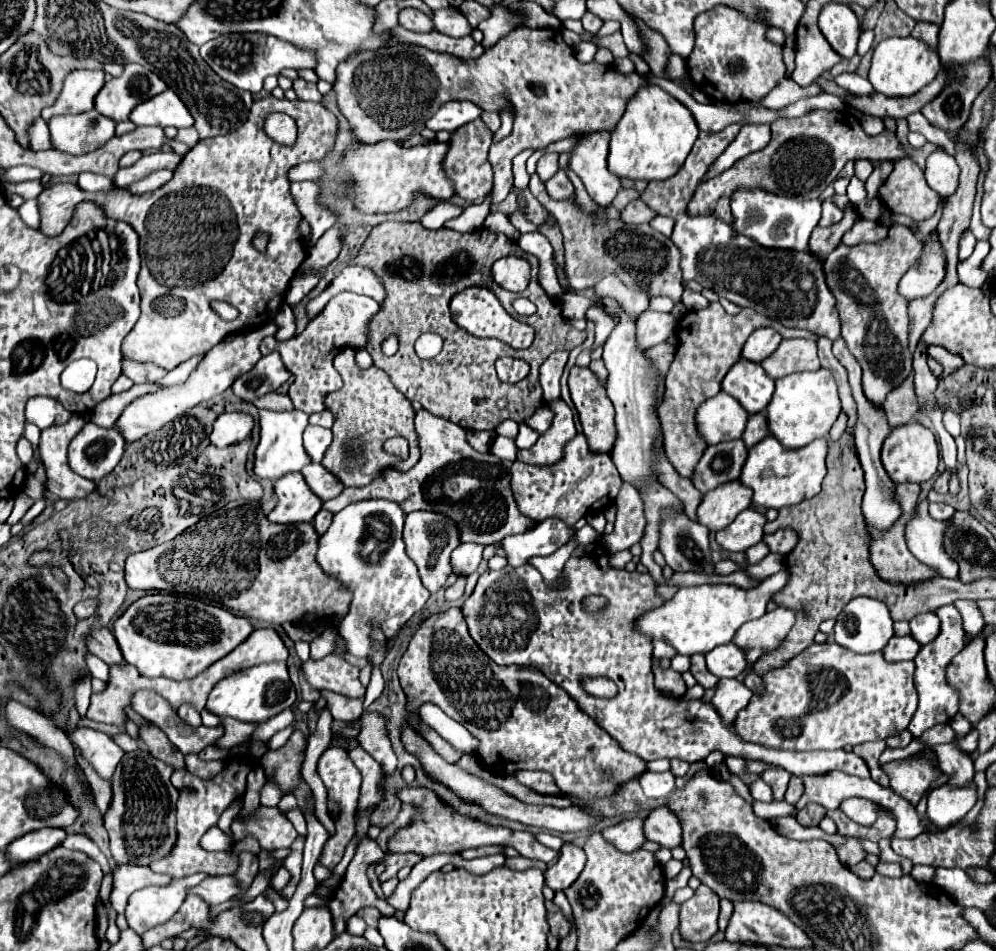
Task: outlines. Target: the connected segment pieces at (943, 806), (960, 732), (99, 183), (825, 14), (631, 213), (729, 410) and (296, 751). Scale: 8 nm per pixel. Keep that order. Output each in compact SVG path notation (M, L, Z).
M951 785L935 787L927 797L927 817L939 829L947 829L961 821L977 801L975 787L959 789Z
M957 713L951 719L950 725L957 733L957 737L965 736L972 729L972 725L960 713Z
M81 173L77 183L85 191L107 191L113 187L111 179L103 177L103 175L95 175L95 173Z
M827 3L819 15L819 29L843 59L851 59L855 55L861 35L861 21L851 11L851 7Z
M633 199L619 215L623 223L647 223L651 217L655 217L655 211L651 211L647 205L643 205L641 199Z
M721 391L699 405L695 413L697 435L707 445L739 439L743 435L747 417L749 415L743 411L743 407L735 399L727 397L727 393Z
M295 731L281 749L263 757L265 773L275 775L283 793L293 791L293 787L297 783L297 773L301 769L303 751L305 751L305 737L299 731Z

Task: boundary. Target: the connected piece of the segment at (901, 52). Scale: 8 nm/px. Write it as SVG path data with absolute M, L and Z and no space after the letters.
M893 37L893 39L881 41L875 47L873 59L871 59L871 69L869 69L869 81L877 93L883 93L889 97L909 95L909 93L919 91L931 79L935 79L935 75L939 71L941 71L939 55L935 51L931 51L927 45L923 45L923 41L919 43L913 37L905 37L905 39Z

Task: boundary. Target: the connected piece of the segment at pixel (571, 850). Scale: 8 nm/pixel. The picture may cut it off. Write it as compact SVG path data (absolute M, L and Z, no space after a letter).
M567 843L567 845L561 847L557 861L551 867L547 867L545 885L553 891L563 891L579 877L583 867L585 867L583 849Z

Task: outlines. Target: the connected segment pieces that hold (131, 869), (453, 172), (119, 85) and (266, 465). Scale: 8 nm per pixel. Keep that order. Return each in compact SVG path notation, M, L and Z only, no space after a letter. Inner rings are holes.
M117 865L113 871L113 885L115 889L111 891L111 903L117 913L125 911L127 899L133 891L149 887L149 885L169 885L171 877L169 875L157 875L149 871L149 867L139 867L139 865Z
M475 119L471 123L459 127L455 133L451 133L449 149L443 159L443 169L449 177L449 181L455 185L455 195L459 195L467 203L481 201L493 187L493 171L491 171L491 163L487 159L491 141L493 141L493 133L481 119Z
M127 65L121 77L115 77L103 85L95 97L95 109L111 117L115 123L127 121L135 105L165 91L167 85L143 65Z
M259 411L259 427L261 427L261 437L259 437L259 445L255 449L255 463L253 463L253 473L259 479L279 479L287 473L293 471L301 471L303 465L307 465L311 459L307 457L305 449L303 449L303 431L307 427L307 415L303 411L283 411L283 413L275 413L275 411Z

